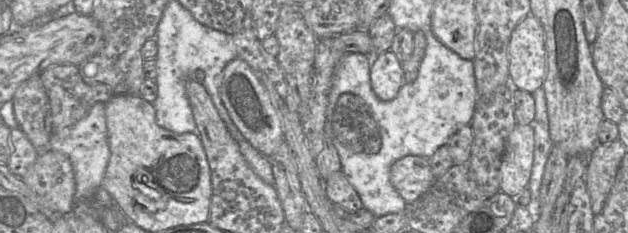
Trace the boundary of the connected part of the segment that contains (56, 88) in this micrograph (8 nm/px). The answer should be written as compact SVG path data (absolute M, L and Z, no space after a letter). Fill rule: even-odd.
M75 64L54 65L41 74L45 91L49 98L53 131L74 126L82 119L96 102L107 103L114 93L104 83L87 84Z

